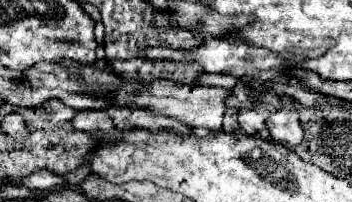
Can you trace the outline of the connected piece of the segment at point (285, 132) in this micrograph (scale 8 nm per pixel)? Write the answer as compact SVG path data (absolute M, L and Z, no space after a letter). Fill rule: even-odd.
M285 106L279 112L271 114L271 118L267 120L267 128L275 142L281 142L281 144L287 144L293 148L299 146L305 136L301 122L299 122L299 114L291 106Z

